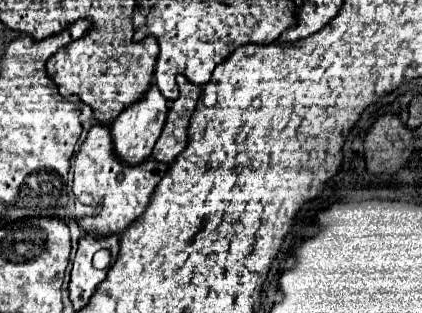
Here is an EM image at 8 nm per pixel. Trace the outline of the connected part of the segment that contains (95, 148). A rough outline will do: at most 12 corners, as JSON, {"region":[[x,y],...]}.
{"region":[[96,122],[74,162],[76,224],[112,236],[144,214],[168,164],[136,168]]}

